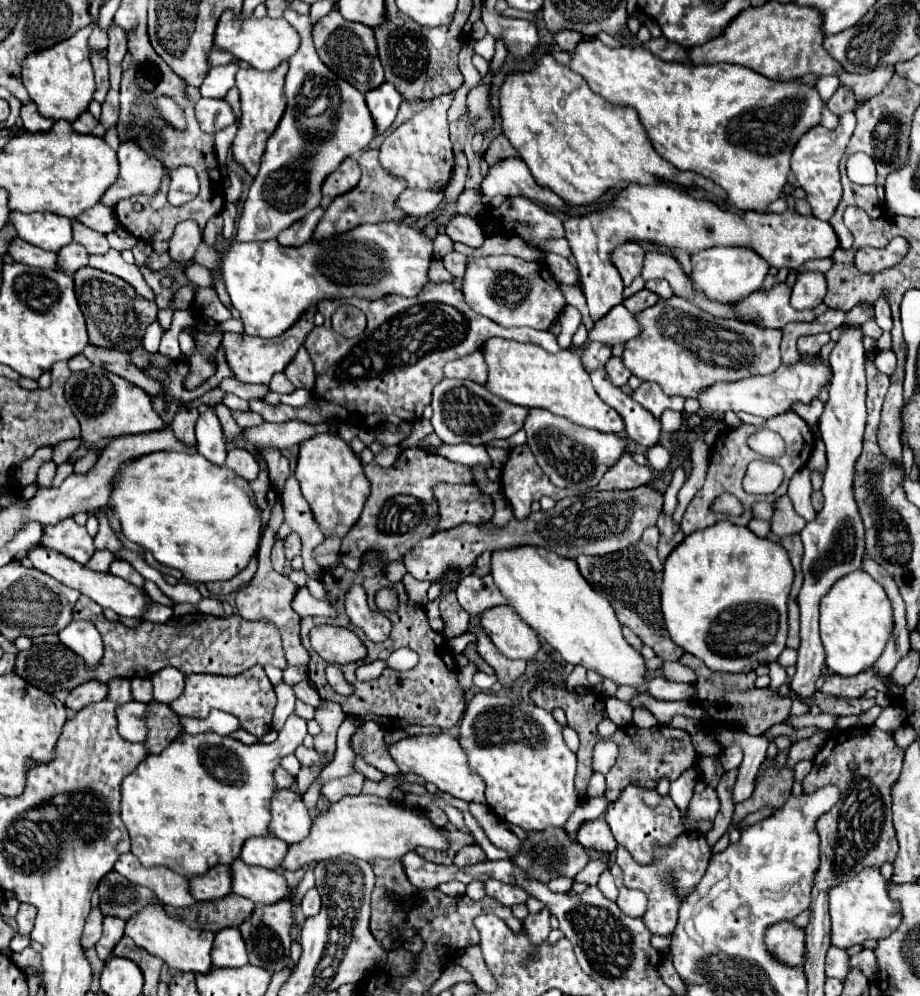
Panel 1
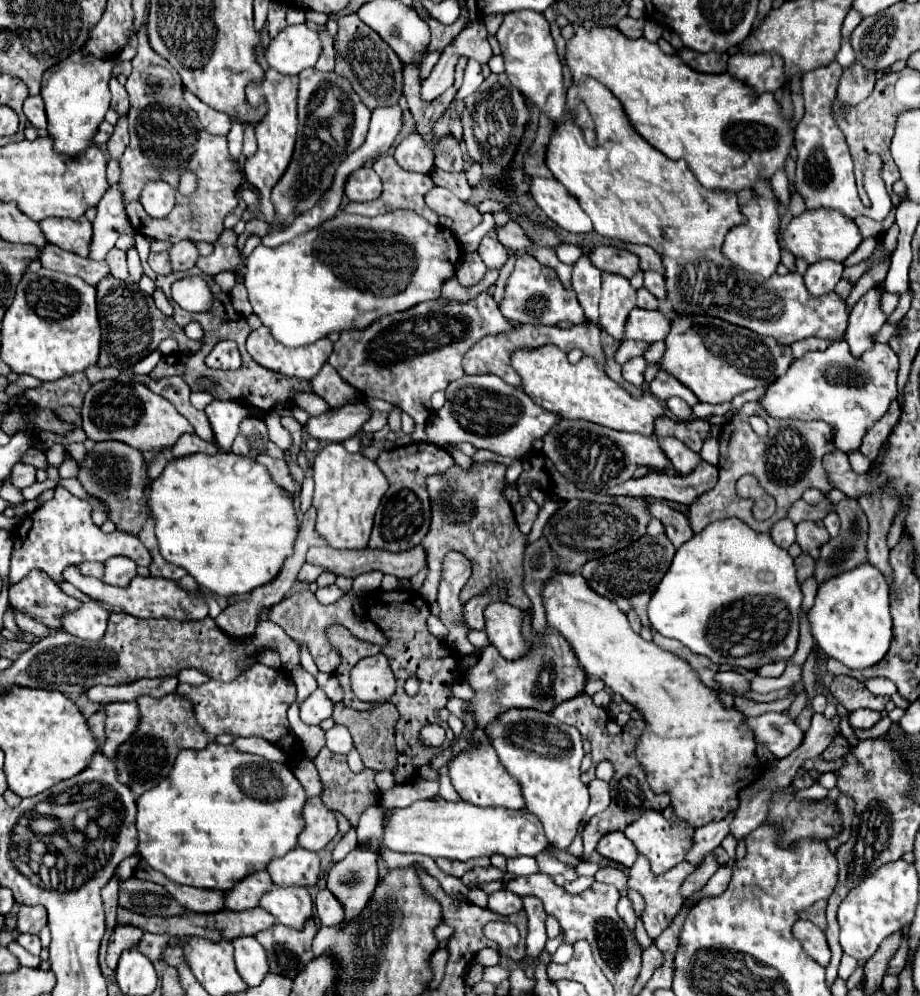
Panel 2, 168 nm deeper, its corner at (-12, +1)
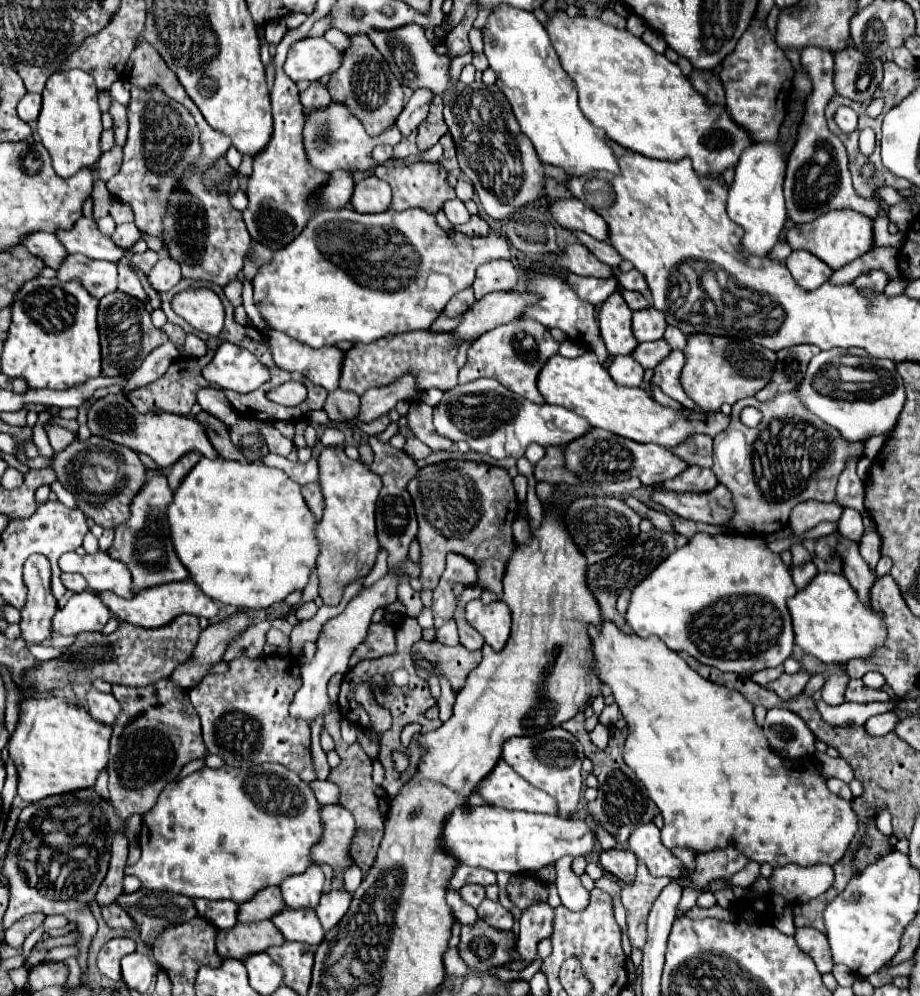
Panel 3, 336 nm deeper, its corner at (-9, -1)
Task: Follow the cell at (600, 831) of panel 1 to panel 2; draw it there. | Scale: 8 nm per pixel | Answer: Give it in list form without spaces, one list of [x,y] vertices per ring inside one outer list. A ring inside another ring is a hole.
[[[610,832],[610,834],[606,834],[598,842],[598,852],[604,858],[608,858],[608,860],[614,860],[618,864],[624,864],[626,868],[632,868],[632,864],[638,858],[636,846],[622,832]]]

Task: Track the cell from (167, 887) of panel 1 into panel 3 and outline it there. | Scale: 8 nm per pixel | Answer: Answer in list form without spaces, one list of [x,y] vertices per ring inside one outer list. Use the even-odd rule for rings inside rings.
[[[193,898],[197,914],[215,924],[217,928],[233,928],[237,924],[237,904],[233,900],[205,900]]]

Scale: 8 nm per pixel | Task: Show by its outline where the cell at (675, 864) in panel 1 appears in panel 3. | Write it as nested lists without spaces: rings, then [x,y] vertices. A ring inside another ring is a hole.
[[[645,862],[637,864],[637,878],[623,886],[621,900],[627,910],[627,932],[631,944],[641,948],[647,940],[647,916],[649,908],[657,900],[659,892],[669,884],[669,878],[655,878],[647,872]]]

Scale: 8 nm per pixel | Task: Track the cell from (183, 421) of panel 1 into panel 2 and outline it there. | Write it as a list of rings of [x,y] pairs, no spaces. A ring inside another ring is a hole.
[[[184,434],[176,446],[172,448],[172,458],[182,458],[182,456],[190,456],[196,452],[204,452],[204,454],[216,454],[218,448],[214,444],[204,442],[202,438],[198,438],[196,434]]]

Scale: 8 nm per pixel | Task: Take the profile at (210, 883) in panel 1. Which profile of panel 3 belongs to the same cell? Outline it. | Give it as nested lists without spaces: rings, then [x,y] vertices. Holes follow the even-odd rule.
[[[269,886],[259,890],[251,900],[239,904],[237,920],[239,922],[257,922],[275,916],[285,908],[285,902],[281,900],[281,892],[277,886]]]

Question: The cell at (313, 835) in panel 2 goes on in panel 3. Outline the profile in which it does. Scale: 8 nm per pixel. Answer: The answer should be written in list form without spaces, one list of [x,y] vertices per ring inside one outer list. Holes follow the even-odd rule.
[[[339,804],[321,806],[319,812],[323,820],[323,834],[321,834],[321,840],[313,844],[311,858],[317,864],[329,864],[335,870],[343,870],[349,864],[347,850],[355,834],[355,820]]]

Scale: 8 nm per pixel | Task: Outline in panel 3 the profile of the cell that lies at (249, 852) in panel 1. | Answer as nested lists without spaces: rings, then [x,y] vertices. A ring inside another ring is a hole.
[[[309,864],[309,868],[301,874],[291,874],[281,882],[281,894],[289,908],[315,908],[317,900],[323,892],[325,876],[319,868],[319,864]]]

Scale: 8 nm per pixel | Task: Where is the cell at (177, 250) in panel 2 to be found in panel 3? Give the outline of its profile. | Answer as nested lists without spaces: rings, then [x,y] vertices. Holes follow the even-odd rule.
[[[163,254],[147,274],[147,280],[157,292],[167,292],[181,280],[181,264],[169,254]]]

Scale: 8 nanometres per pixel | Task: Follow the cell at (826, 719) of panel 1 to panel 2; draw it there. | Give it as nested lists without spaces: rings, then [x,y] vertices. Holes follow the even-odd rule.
[[[860,708],[856,712],[850,714],[850,726],[856,728],[856,730],[870,730],[882,716],[874,710],[868,710],[868,708]]]

